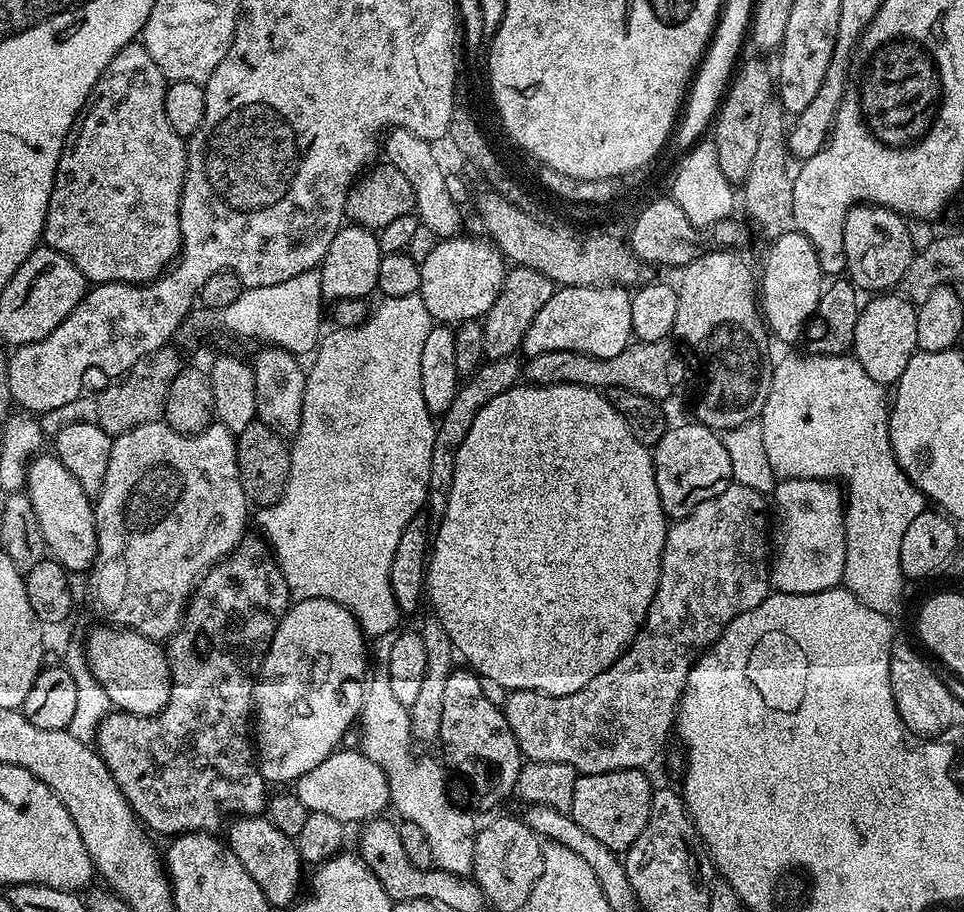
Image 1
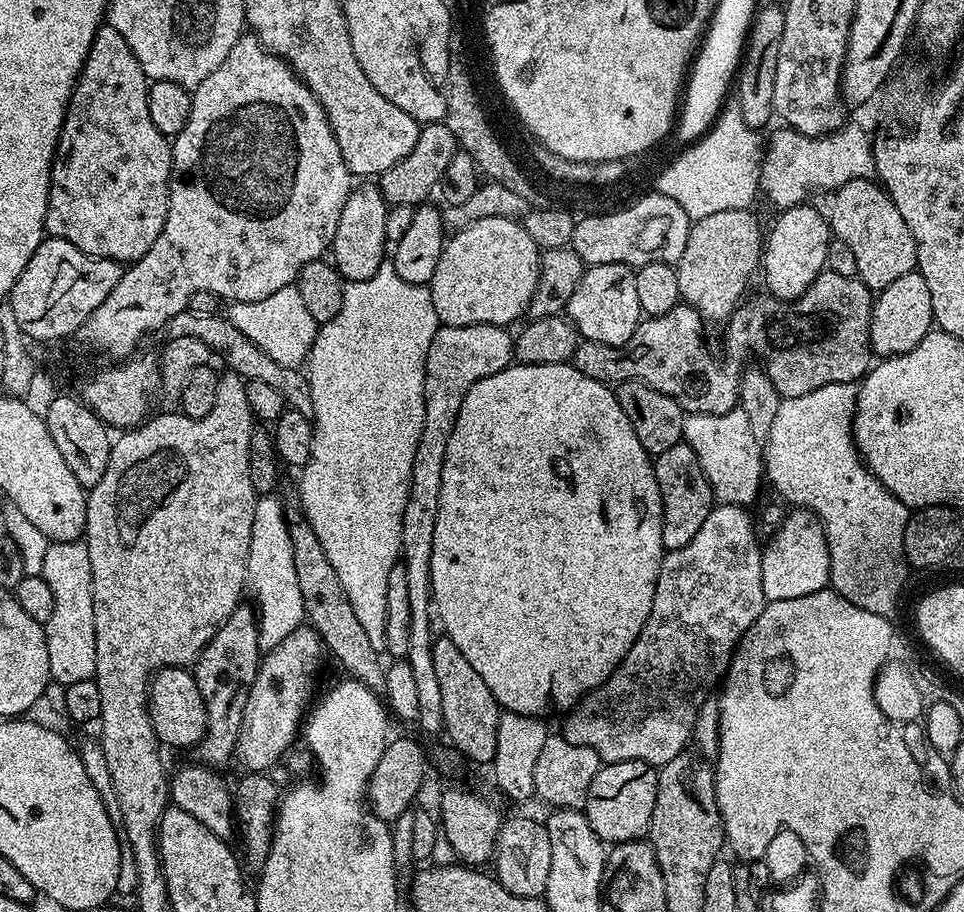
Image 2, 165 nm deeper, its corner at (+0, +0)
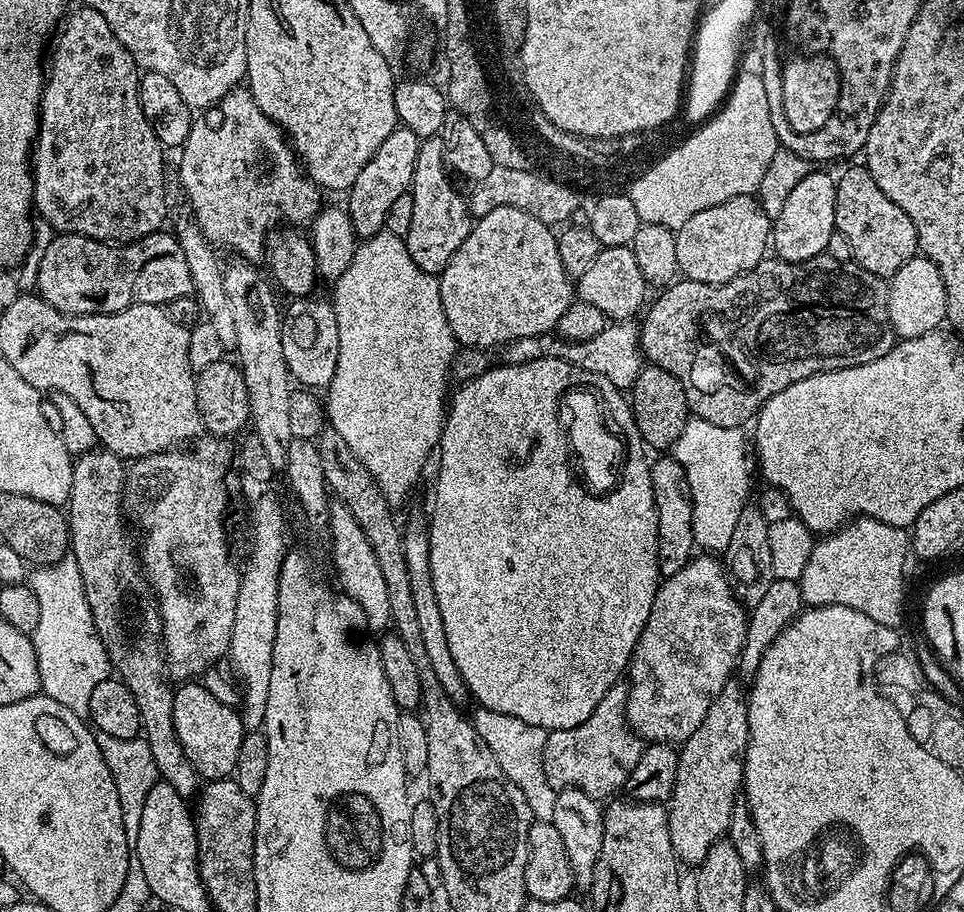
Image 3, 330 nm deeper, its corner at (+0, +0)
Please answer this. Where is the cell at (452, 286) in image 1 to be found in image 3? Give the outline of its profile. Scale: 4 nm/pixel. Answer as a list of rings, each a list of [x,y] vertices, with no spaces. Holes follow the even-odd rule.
[[[514,206],[490,210],[490,214],[473,223],[466,242],[454,250],[454,258],[450,258],[438,276],[442,310],[446,310],[446,322],[450,322],[457,345],[465,349],[493,350],[499,344],[507,346],[512,340],[549,335],[557,327],[559,319],[573,304],[574,280],[562,266],[556,237],[557,233],[549,225]]]

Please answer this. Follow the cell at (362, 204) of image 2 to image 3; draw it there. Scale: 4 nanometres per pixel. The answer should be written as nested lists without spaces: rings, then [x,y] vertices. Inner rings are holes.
[[[397,126],[390,134],[390,138],[386,138],[386,142],[378,146],[374,158],[370,158],[366,166],[362,166],[362,174],[354,178],[352,187],[346,192],[346,197],[348,196],[346,211],[352,219],[357,237],[367,238],[385,231],[386,210],[390,210],[392,203],[412,187],[420,142],[421,139],[413,130]]]

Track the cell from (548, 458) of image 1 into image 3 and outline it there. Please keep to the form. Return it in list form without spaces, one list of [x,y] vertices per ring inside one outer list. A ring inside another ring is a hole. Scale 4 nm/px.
[[[557,356],[538,358],[534,362],[526,362],[525,364],[509,364],[507,362],[501,364],[501,368],[496,368],[496,366],[489,367],[488,371],[484,372],[481,376],[475,376],[472,380],[463,381],[459,385],[460,389],[457,392],[455,389],[451,393],[450,407],[447,409],[444,417],[444,429],[440,435],[438,445],[440,473],[436,476],[436,501],[432,504],[432,516],[430,515],[428,526],[430,574],[434,574],[434,591],[438,594],[438,610],[442,614],[443,624],[446,625],[446,642],[450,642],[450,655],[454,657],[454,663],[458,665],[458,671],[462,673],[462,678],[468,687],[469,697],[473,701],[476,699],[475,703],[481,708],[498,710],[498,714],[511,714],[514,718],[522,718],[522,722],[530,722],[530,726],[542,726],[549,733],[554,730],[570,730],[574,726],[582,726],[582,722],[586,722],[586,718],[590,718],[590,714],[594,714],[594,706],[598,706],[598,702],[602,702],[602,698],[606,698],[606,694],[613,686],[621,683],[622,677],[627,673],[628,664],[632,661],[632,652],[636,648],[638,638],[646,626],[646,618],[650,618],[650,610],[654,606],[656,589],[659,588],[662,577],[658,570],[658,554],[656,553],[656,547],[658,546],[658,514],[654,506],[654,486],[650,486],[650,470],[652,465],[650,463],[650,456],[647,456],[649,453],[646,451],[644,439],[638,434],[638,426],[634,422],[632,405],[626,399],[625,393],[614,386],[614,382],[609,382],[606,378],[590,374],[586,370],[578,370],[574,366],[570,366],[570,362],[562,362]],[[571,380],[594,382],[596,388],[600,388],[602,398],[608,400],[608,408],[614,413],[616,424],[620,424],[620,432],[624,432],[624,436],[628,436],[628,448],[632,448],[632,460],[628,464],[628,480],[624,480],[624,488],[620,488],[620,492],[616,492],[616,496],[612,496],[612,500],[588,500],[588,496],[584,496],[584,492],[580,492],[580,488],[576,488],[576,484],[572,484],[572,480],[568,480],[568,468],[564,468],[564,440],[560,440],[560,436],[564,433],[564,428],[560,425],[560,388],[564,388],[564,384],[569,384]]]

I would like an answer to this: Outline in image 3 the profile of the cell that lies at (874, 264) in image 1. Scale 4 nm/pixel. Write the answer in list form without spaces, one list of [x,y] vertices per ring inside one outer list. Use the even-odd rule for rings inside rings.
[[[863,166],[846,169],[836,180],[836,232],[848,243],[854,263],[875,276],[892,277],[918,252],[914,222],[878,190]]]

